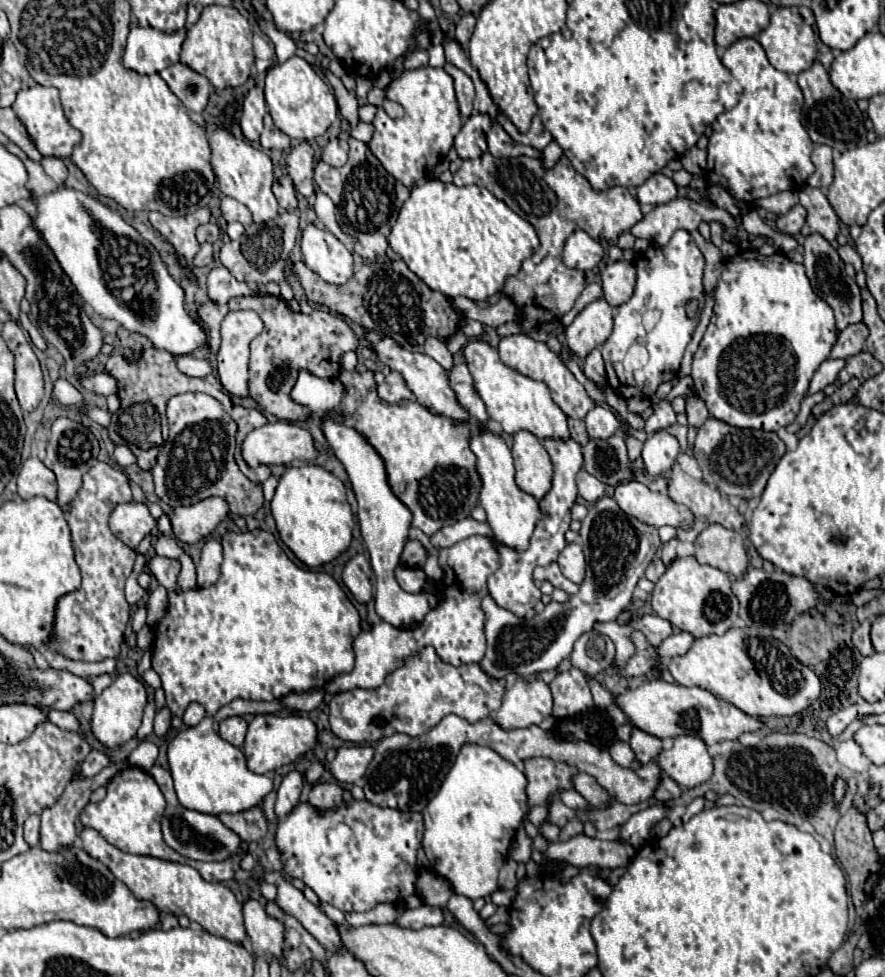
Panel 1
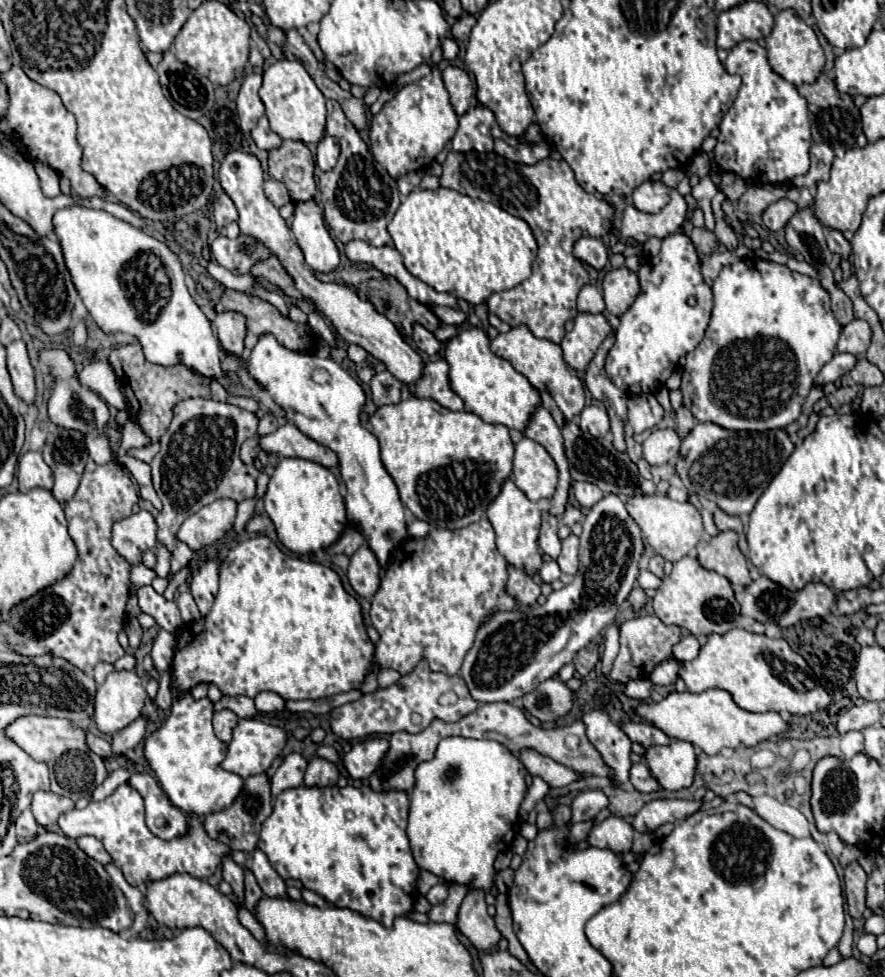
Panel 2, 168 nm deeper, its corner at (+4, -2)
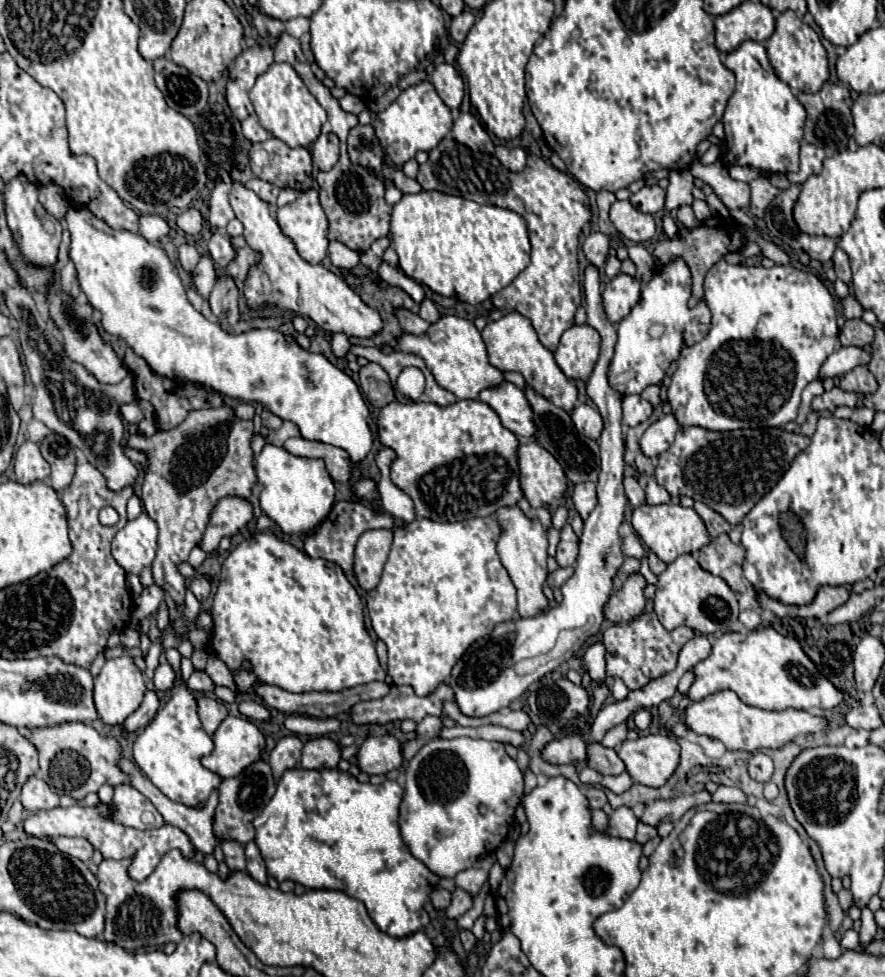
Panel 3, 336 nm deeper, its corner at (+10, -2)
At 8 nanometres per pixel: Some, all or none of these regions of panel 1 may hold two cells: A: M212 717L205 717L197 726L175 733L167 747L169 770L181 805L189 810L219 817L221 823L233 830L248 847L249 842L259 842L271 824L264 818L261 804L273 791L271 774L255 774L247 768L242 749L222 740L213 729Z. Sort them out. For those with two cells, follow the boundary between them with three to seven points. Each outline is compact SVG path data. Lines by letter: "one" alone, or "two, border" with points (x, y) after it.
A: two, border (260, 806), (256, 805), (250, 809), (235, 813), (223, 812), (218, 816)

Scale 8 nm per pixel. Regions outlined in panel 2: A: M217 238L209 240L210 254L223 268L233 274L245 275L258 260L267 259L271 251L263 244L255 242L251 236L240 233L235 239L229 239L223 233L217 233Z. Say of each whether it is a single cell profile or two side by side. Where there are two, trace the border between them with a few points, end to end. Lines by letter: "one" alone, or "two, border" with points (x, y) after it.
A: one

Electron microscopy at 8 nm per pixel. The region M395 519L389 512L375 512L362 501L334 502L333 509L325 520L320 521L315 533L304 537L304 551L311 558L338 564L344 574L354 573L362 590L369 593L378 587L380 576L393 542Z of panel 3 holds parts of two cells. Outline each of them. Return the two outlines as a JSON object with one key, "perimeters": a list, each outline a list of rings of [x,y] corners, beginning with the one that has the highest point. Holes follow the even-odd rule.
{"perimeters":[[[[362,501],[334,502],[333,509],[325,520],[320,521],[319,529],[315,533],[308,533],[304,537],[304,551],[311,558],[327,560],[329,563],[338,564],[344,574],[353,573],[354,550],[361,534],[367,530],[387,529],[394,530],[395,519],[389,512],[384,514],[375,512]]],[[[387,529],[367,530],[356,542],[353,573],[365,592],[378,587],[392,542],[393,532]]]]}

